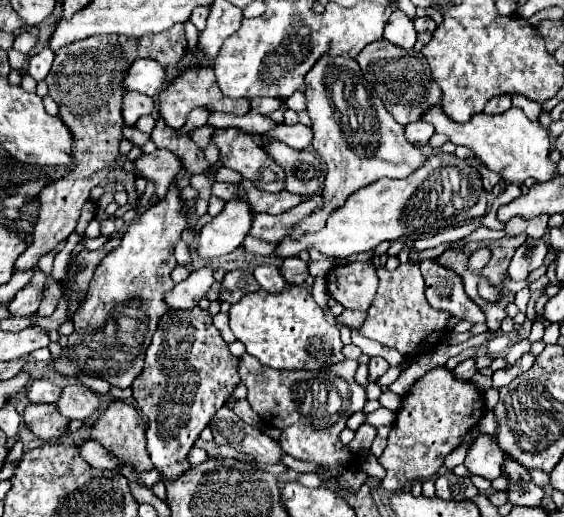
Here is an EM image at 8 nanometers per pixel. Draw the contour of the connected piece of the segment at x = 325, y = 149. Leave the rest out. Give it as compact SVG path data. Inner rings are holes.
M323 54L305 76L305 98L315 132L313 148L327 164L327 176L321 190L325 204L293 228L289 234L293 238L319 230L329 214L343 206L359 188L369 186L379 178L407 178L427 162L427 156L405 140L403 126L395 122L381 104L381 98L377 98L375 90L365 82L355 58Z

